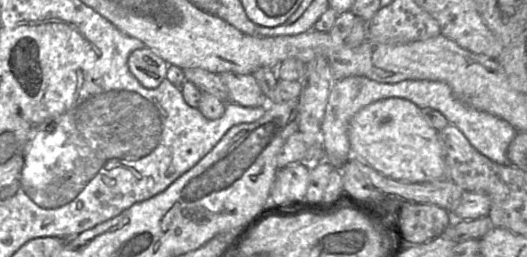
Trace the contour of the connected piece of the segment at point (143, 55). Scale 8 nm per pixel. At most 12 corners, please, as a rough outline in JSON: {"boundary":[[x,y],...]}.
{"boundary":[[147,47],[133,51],[128,65],[146,89],[166,78],[168,64]]}

